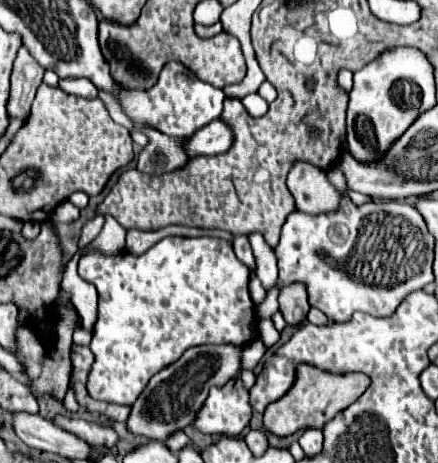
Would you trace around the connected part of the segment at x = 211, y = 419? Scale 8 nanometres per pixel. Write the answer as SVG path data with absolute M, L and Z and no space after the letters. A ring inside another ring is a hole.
M240 377L230 379L224 387L212 387L210 395L200 409L194 425L206 435L236 437L248 425L252 407Z

